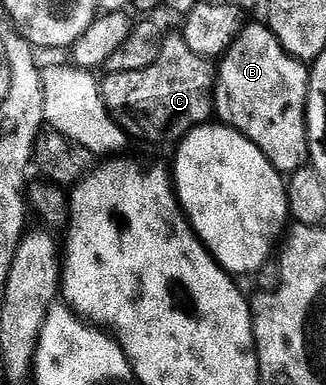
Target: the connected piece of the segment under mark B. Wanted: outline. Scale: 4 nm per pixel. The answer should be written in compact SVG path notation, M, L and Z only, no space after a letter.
M246 24L243 25L242 33L239 34L237 42L226 51L224 57L221 59L220 65L217 67L214 109L217 117L221 119L225 125L231 126L233 130L238 130L245 138L252 140L252 144L256 144L256 148L260 148L260 152L264 152L264 156L268 156L268 160L282 175L289 176L295 174L297 170L303 169L303 167L310 162L310 137L306 134L306 101L308 100L309 91L310 70L308 69L307 63L299 62L298 59L293 58L293 56L282 47L278 37L270 31L269 25L250 26L250 24Z

